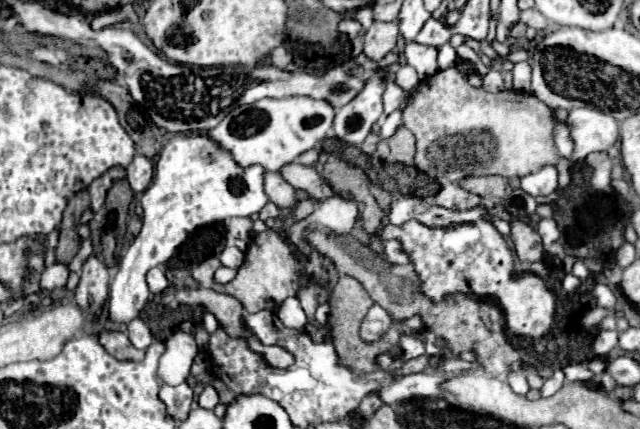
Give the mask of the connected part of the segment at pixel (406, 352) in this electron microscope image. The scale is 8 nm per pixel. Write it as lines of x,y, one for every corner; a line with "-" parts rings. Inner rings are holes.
402,334
400,344
402,344
402,360
404,360
404,362
414,360
414,358
418,358
418,356
424,356
424,342
422,342
420,338

